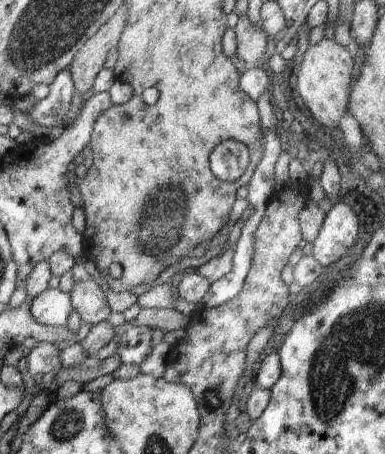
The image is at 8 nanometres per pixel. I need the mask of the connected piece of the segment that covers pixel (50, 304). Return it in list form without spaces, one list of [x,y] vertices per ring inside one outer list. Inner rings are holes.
[[[47,288],[31,299],[30,315],[40,325],[60,328],[73,310],[70,298],[60,288]]]

